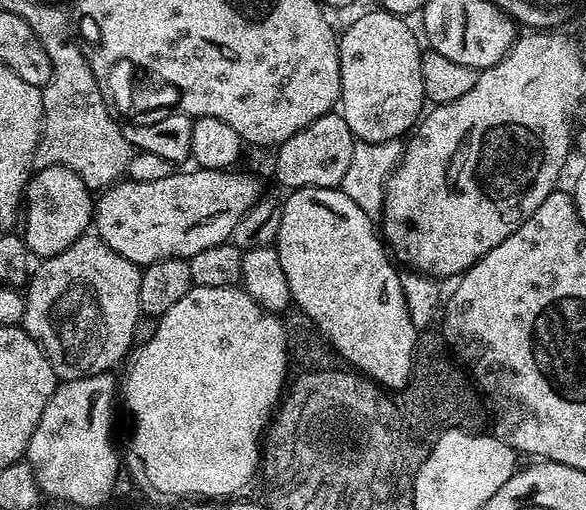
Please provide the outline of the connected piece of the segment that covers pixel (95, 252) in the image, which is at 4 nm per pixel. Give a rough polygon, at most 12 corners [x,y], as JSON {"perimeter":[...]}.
{"perimeter":[[96,235],[45,258],[23,328],[58,379],[111,372],[141,268]]}

